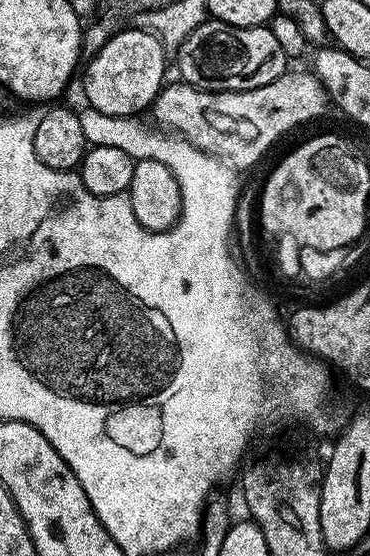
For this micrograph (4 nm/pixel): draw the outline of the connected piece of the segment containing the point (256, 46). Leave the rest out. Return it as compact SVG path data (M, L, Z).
M207 18L194 28L176 50L181 82L201 91L247 91L268 85L287 74L284 49L272 37L269 26L237 27L219 19Z

